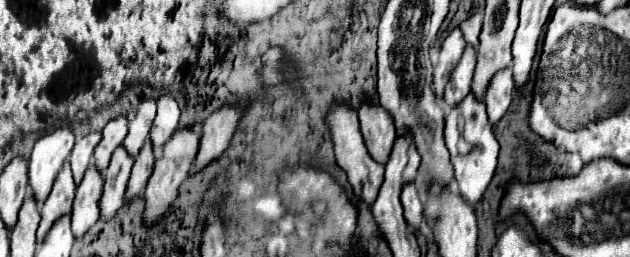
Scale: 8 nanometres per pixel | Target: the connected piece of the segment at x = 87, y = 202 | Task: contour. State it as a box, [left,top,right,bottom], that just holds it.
[71,166,103,238]

